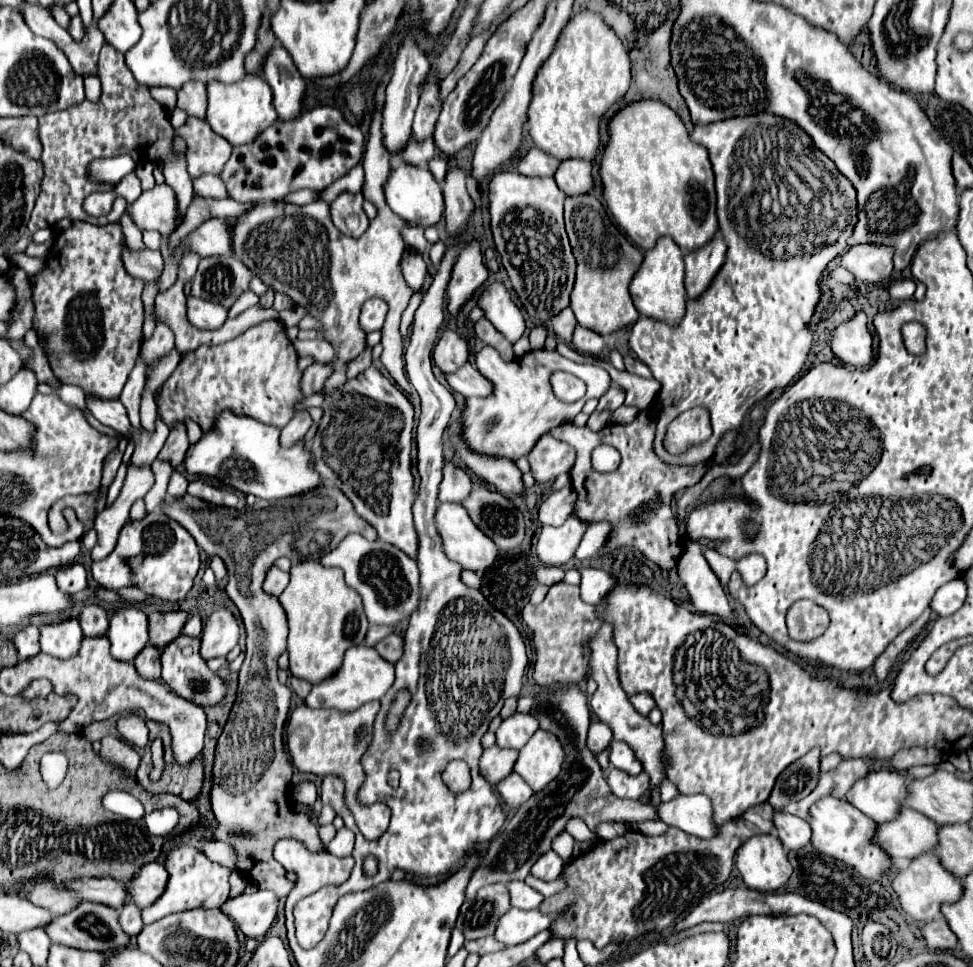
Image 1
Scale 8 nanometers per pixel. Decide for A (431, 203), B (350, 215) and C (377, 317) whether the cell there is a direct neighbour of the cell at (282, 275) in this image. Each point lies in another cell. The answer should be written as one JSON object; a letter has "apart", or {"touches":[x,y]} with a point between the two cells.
{"A":{"touches":[389,204]},"B":{"touches":[341,231]},"C":{"touches":[385,316]}}

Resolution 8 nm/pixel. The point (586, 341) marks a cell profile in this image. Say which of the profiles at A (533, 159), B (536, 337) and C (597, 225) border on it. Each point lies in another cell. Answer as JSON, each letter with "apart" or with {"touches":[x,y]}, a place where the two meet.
{"A":"apart","B":"apart","C":{"touches":[592,330]}}

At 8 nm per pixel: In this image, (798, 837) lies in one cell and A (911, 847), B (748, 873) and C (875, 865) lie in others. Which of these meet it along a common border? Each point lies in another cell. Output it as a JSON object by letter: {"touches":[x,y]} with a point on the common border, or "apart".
{"A":"apart","B":{"touches":[781,841]},"C":{"touches":[810,828]}}

